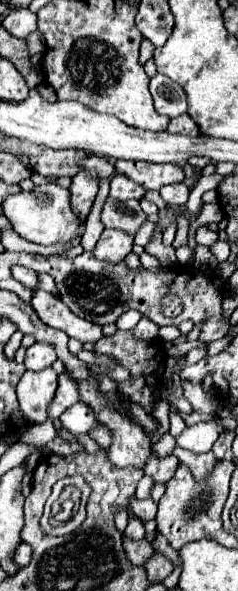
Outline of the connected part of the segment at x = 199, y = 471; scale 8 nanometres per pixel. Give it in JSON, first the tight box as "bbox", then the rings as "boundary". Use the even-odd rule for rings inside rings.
{"bbox":[173,446,217,480],"boundary":[[[175,446],[173,454],[179,458],[181,464],[189,466],[195,480],[207,480],[207,476],[211,476],[215,464],[217,464],[217,458],[213,452],[205,452],[205,454],[195,454],[195,452],[189,452],[189,450],[183,450],[179,446]]]}

